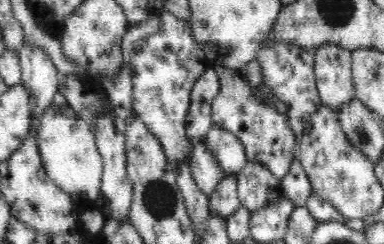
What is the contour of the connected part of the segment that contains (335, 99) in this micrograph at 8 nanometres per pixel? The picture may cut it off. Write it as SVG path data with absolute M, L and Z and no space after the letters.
M323 46L316 50L315 53L316 67L314 68L314 74L321 101L325 107L338 114L345 104L356 99L351 64L352 55L350 51L342 50L341 47L337 46Z

